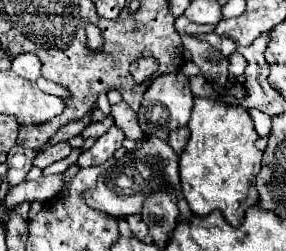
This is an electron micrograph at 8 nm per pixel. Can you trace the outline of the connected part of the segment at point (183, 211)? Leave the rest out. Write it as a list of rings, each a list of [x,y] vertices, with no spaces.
[[[145,138],[143,142],[139,142],[139,146],[135,150],[127,150],[123,154],[123,158],[119,158],[111,168],[101,172],[97,188],[85,192],[85,200],[95,210],[123,218],[129,214],[141,214],[141,206],[143,206],[145,198],[163,188],[175,192],[177,206],[179,206],[179,220],[191,220],[193,212],[189,210],[189,204],[185,202],[185,198],[181,194],[179,156],[165,140]]]

